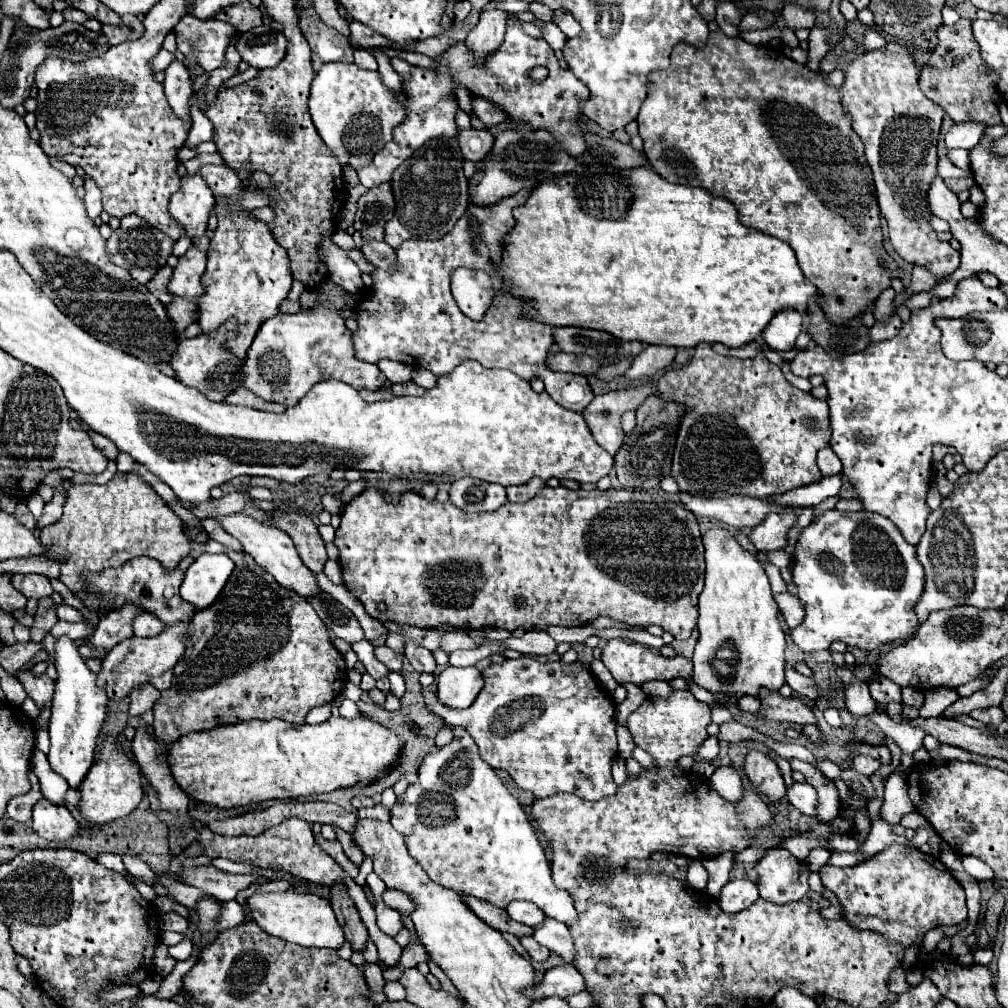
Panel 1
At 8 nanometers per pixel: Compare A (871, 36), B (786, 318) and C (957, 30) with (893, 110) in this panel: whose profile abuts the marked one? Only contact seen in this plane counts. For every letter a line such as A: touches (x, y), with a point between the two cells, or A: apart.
A: touches (879, 48)
B: apart
C: touches (927, 96)

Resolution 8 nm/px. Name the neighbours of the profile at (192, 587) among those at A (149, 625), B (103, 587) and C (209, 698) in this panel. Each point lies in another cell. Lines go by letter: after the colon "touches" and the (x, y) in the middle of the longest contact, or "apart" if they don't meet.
A: apart
B: touches (181, 595)
C: touches (225, 582)

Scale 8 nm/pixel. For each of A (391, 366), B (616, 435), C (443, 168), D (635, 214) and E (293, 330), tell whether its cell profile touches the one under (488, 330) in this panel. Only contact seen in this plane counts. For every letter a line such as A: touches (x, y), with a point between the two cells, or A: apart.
A: touches (395, 361)
B: touches (587, 405)
C: touches (437, 238)
D: touches (489, 273)
E: touches (355, 354)

